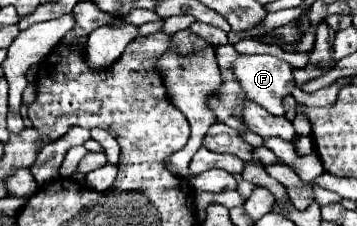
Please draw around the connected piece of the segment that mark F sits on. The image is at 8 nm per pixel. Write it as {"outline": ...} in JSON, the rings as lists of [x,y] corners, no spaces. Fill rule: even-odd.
{"outline":[[[237,55],[233,61],[233,75],[247,97],[273,115],[285,115],[281,99],[291,93],[293,71],[291,65],[273,55]]]}

